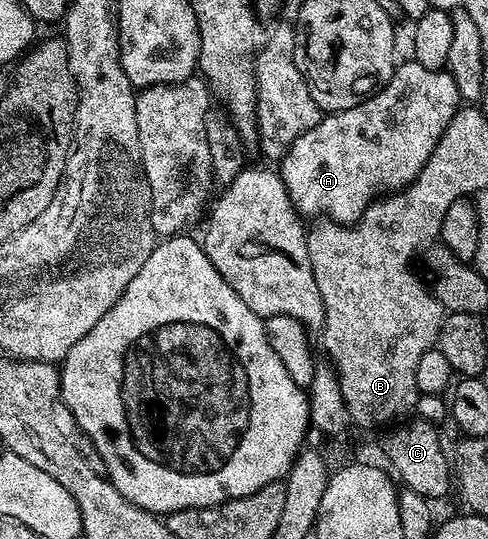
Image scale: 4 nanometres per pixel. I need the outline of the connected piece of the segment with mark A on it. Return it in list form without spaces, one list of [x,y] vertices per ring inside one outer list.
[[[407,61],[407,63],[399,62],[395,66],[388,85],[381,87],[375,95],[368,97],[360,105],[352,105],[352,109],[323,114],[322,119],[315,127],[308,129],[308,133],[296,137],[296,141],[292,141],[288,153],[280,161],[280,174],[288,191],[288,197],[294,203],[294,208],[303,217],[318,215],[314,217],[325,217],[331,223],[345,223],[347,225],[356,222],[370,208],[370,204],[383,193],[401,190],[407,184],[414,182],[414,179],[420,173],[420,169],[424,169],[424,165],[428,165],[428,157],[432,157],[432,149],[436,149],[436,145],[440,141],[444,129],[448,129],[452,117],[459,110],[460,100],[458,90],[456,89],[456,81],[452,81],[449,71],[445,69],[441,71],[424,69],[424,65],[413,61]]]

